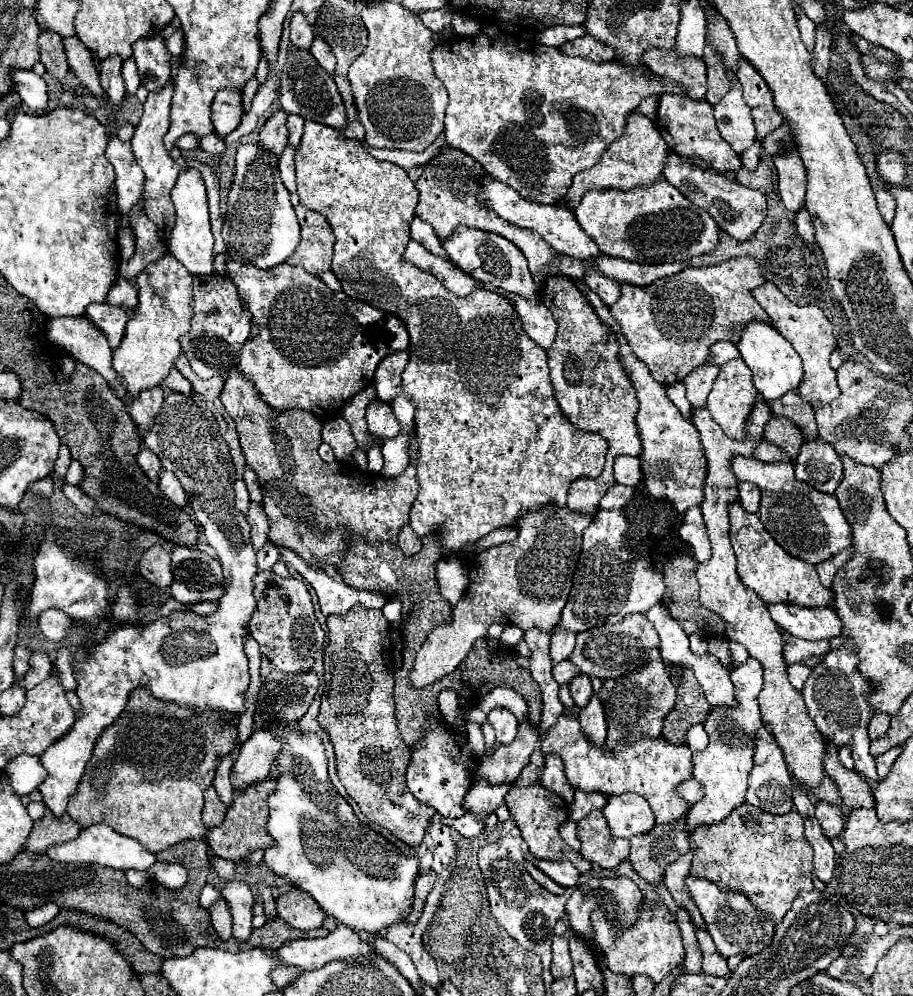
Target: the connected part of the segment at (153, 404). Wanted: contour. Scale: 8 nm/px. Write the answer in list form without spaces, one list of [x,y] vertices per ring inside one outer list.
[[[156,387],[156,389],[146,389],[144,393],[140,393],[136,401],[132,401],[128,413],[138,427],[140,439],[144,439],[144,433],[154,425],[154,417],[162,407],[162,399],[164,399],[164,391],[162,387]]]

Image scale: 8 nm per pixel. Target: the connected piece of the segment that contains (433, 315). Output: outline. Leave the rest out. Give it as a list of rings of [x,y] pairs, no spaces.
[[[306,121],[304,125],[304,135],[302,135],[302,143],[300,149],[296,151],[296,181],[298,181],[298,195],[300,195],[300,203],[306,205],[312,211],[318,211],[326,217],[328,225],[334,231],[336,243],[334,243],[334,257],[332,257],[332,273],[338,277],[338,281],[342,283],[342,291],[352,297],[352,299],[360,299],[380,311],[392,313],[394,317],[398,317],[400,321],[404,321],[408,335],[410,335],[410,347],[408,347],[408,355],[410,361],[402,373],[402,381],[404,381],[404,393],[414,401],[416,405],[416,437],[418,437],[418,453],[420,453],[420,461],[416,465],[416,477],[420,483],[420,493],[412,505],[410,511],[410,527],[418,533],[418,537],[426,537],[430,533],[438,535],[438,543],[442,547],[442,555],[450,555],[460,551],[462,545],[470,543],[470,541],[478,541],[480,537],[488,535],[494,529],[500,527],[516,527],[516,523],[520,521],[518,517],[522,517],[524,511],[530,509],[538,509],[546,503],[558,503],[560,507],[566,505],[566,493],[572,481],[576,481],[578,477],[590,477],[596,479],[602,469],[604,469],[604,457],[606,457],[606,441],[596,435],[596,433],[580,433],[576,429],[572,429],[572,423],[562,415],[558,401],[554,399],[554,389],[548,377],[548,359],[546,359],[546,351],[534,343],[522,329],[522,321],[518,317],[518,313],[514,311],[512,303],[508,299],[504,299],[498,293],[486,291],[486,289],[478,289],[472,291],[468,297],[456,297],[452,291],[448,291],[434,275],[418,269],[412,263],[404,263],[402,261],[402,253],[408,245],[408,231],[410,231],[410,223],[414,219],[414,209],[418,203],[418,189],[414,185],[414,181],[410,179],[410,175],[388,161],[378,161],[372,155],[368,155],[362,147],[362,143],[356,141],[344,141],[344,137],[340,137],[338,129],[320,125],[320,123],[310,123]]]

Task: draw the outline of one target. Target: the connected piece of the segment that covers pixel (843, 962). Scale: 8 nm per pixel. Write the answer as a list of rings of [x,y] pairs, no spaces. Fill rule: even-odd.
[[[838,957],[836,961],[832,961],[832,965],[828,965],[826,973],[828,973],[832,979],[840,979],[842,973],[846,971],[846,967],[848,967],[848,959],[846,959],[846,957]]]

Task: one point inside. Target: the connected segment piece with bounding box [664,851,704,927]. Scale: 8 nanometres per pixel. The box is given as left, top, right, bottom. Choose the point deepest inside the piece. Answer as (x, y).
(674, 876)

